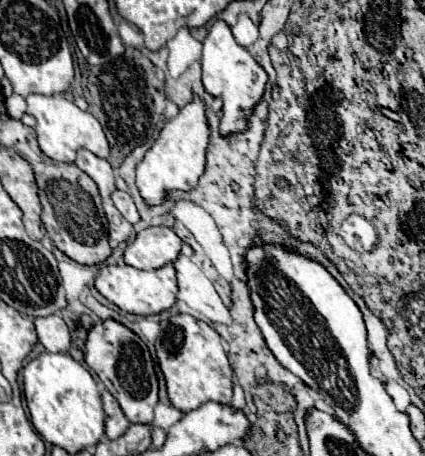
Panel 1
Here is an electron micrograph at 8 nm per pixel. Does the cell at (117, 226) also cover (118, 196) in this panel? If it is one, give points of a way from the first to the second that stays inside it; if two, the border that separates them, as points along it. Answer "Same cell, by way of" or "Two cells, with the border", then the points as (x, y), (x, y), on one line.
Two cells, with the border (111, 199), (114, 206), (120, 211), (120, 214), (133, 225)

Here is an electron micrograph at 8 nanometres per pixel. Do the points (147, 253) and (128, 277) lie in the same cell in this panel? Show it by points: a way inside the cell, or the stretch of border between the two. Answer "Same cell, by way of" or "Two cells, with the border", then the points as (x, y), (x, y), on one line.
Two cells, with the border (126, 265), (133, 266), (134, 268), (139, 268), (140, 270), (150, 271), (155, 270), (156, 268), (161, 268), (166, 264), (174, 263)

